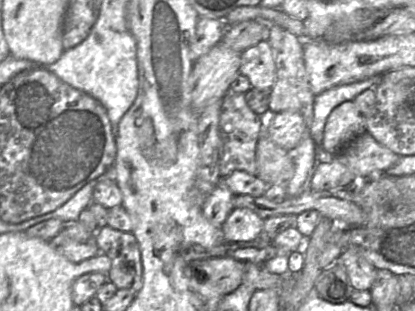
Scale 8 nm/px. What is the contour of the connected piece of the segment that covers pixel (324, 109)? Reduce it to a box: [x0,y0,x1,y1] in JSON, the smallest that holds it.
[309,76,378,161]

